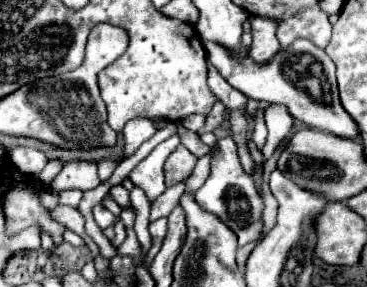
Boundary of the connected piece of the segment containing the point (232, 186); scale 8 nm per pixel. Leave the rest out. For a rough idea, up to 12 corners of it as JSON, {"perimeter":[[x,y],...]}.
{"perimeter":[[231,136],[215,142],[195,202],[239,246],[259,238],[263,198]]}

